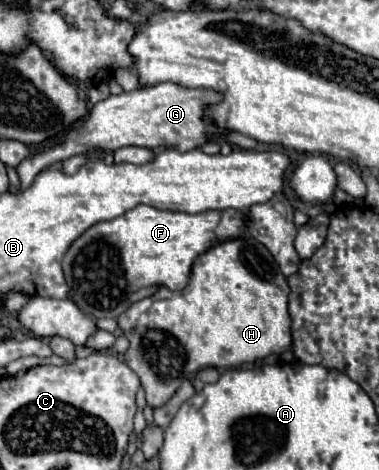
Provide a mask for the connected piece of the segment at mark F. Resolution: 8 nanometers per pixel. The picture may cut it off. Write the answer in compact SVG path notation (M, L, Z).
M136 205L134 209L126 211L124 215L112 221L100 221L92 225L70 245L62 261L64 277L70 287L70 297L80 307L80 311L84 311L94 319L102 317L116 319L122 311L126 311L126 307L158 291L160 285L168 289L186 287L194 259L218 241L244 235L244 229L246 229L246 215L236 209L204 211L190 215L176 211L160 211L150 205Z

